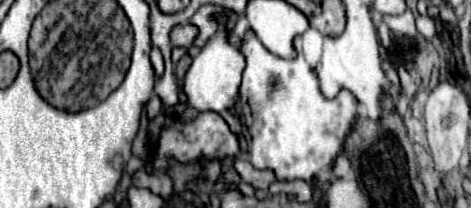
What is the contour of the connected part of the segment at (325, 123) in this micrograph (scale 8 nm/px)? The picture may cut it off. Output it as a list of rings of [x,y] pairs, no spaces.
[[[251,29],[245,31],[239,51],[245,55],[247,65],[243,69],[239,98],[235,103],[237,111],[243,117],[243,123],[249,131],[249,161],[255,169],[273,169],[277,181],[295,181],[303,179],[311,185],[325,185],[331,177],[333,161],[343,153],[345,137],[357,123],[357,99],[353,93],[343,91],[343,103],[331,103],[319,91],[317,75],[301,53],[301,37],[295,39],[295,59],[283,59],[269,53]]]

